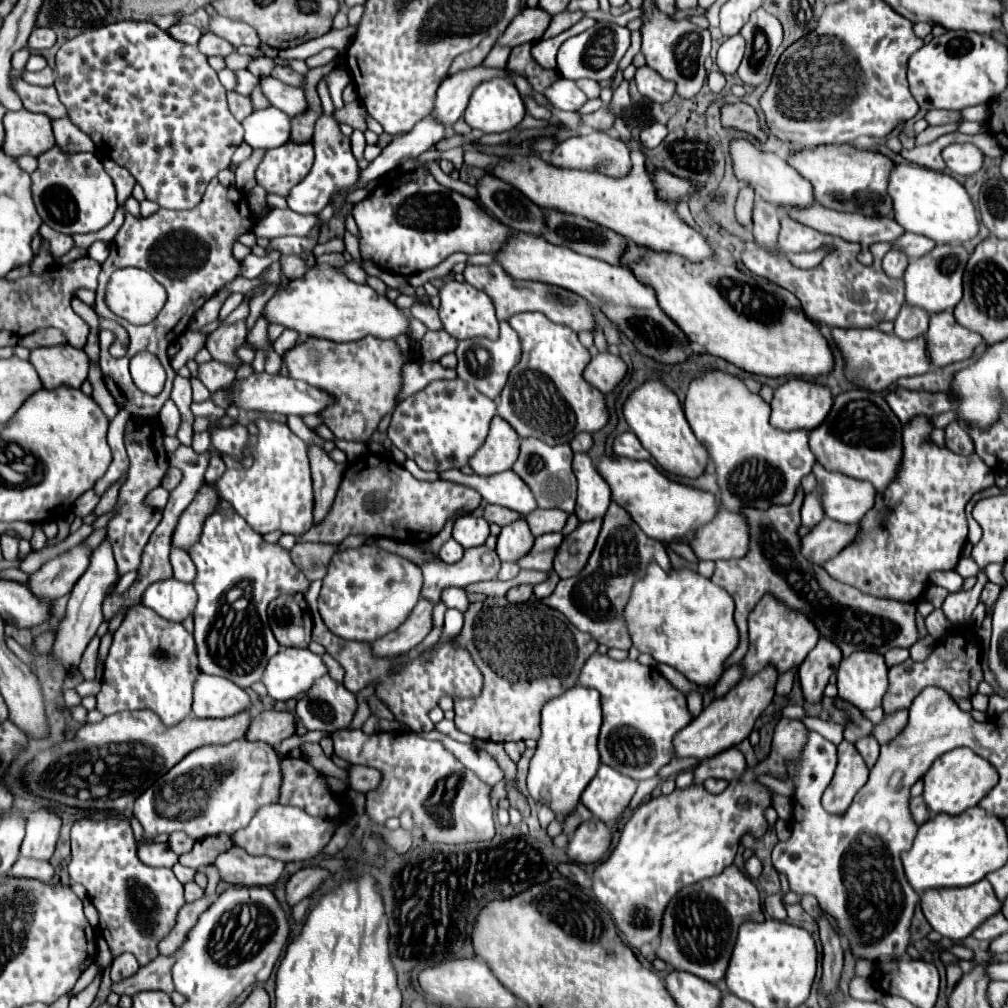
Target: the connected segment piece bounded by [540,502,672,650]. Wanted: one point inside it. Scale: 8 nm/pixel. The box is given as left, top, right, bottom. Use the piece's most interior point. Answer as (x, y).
(593, 601)

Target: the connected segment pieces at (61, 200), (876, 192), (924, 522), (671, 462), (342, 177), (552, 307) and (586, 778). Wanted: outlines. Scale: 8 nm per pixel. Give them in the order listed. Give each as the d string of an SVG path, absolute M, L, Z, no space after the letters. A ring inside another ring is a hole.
M54 146L38 162L38 170L32 174L32 196L44 224L62 234L86 234L102 230L112 222L118 208L116 190L96 154L68 156Z
M824 144L810 150L792 152L786 162L812 184L818 204L836 212L858 212L864 216L892 216L892 200L886 192L894 162L878 152L858 150L850 144Z
M918 416L904 426L904 458L896 480L876 496L874 508L862 518L860 532L848 548L838 556L824 562L824 570L838 582L850 584L864 594L878 598L892 598L902 602L914 602L928 586L928 574L934 570L956 570L962 546L966 544L968 524L964 516L966 502L980 490L994 486L994 472L980 460L978 454L954 454L948 448L940 448L928 440L934 424L926 416Z
M650 380L638 390L634 390L624 404L624 418L632 432L640 436L644 448L668 474L682 478L698 478L704 474L706 464L710 462L708 450L696 440L694 432L690 430L678 396L670 392L664 384Z
M318 82L318 94L322 100L322 116L318 118L318 122L314 126L314 136L312 136L316 160L314 160L314 166L308 172L308 176L296 188L292 188L290 196L286 198L288 206L298 214L318 214L330 202L330 198L334 194L354 188L360 178L360 166L350 150L350 138L340 132L340 124L334 118L334 104L328 94L326 82Z
M492 262L488 266L466 266L464 280L468 284L472 284L476 290L482 290L482 292L486 292L492 298L492 302L496 306L496 316L498 316L500 322L502 320L506 322L510 316L520 314L520 312L542 312L552 322L570 326L574 332L594 332L598 328L590 304L582 296L576 296L574 292L568 292L566 288L544 284L544 282L520 282L520 280L512 280L502 270L502 266L498 262Z
M580 684L550 700L542 708L542 736L538 740L536 754L530 760L528 792L536 802L548 806L556 814L556 820L564 820L576 810L582 790L596 776L600 766L596 746L600 724L600 696L596 690L584 688Z

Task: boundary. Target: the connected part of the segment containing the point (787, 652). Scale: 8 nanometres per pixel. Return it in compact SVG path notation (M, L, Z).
M762 596L756 608L748 614L748 628L750 628L750 650L744 658L746 674L760 672L768 662L776 666L782 674L792 666L800 666L808 652L816 646L820 632L816 632L814 624L808 622L808 616L800 616L794 608L780 604L774 596Z

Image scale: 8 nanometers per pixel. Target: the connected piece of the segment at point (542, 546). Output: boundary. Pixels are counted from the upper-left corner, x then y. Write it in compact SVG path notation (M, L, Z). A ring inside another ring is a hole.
M544 534L538 536L534 542L534 548L518 560L520 568L528 568L528 570L542 570L542 572L550 572L552 570L552 560L556 554L556 548L562 542L562 534Z

